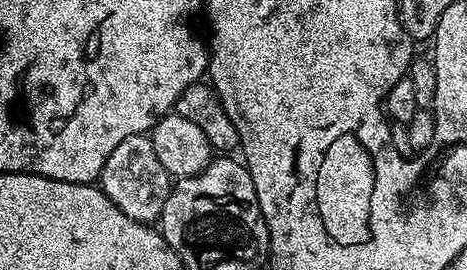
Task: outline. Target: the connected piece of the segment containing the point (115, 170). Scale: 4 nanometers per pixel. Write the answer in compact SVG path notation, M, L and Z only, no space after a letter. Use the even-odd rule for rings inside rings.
M147 134L129 136L129 140L121 140L113 152L109 152L109 160L105 160L103 170L97 179L100 190L129 216L138 222L154 223L163 211L165 200L173 185L170 174L161 168L161 160L157 160L157 152L153 152L153 144Z

